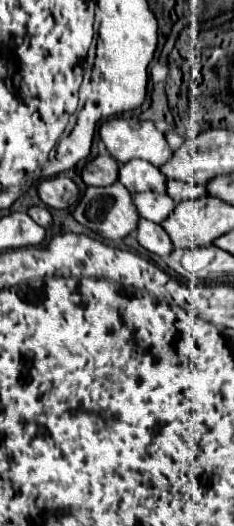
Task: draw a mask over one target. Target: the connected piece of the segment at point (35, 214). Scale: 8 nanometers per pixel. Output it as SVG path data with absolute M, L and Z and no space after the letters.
M29 207L29 217L37 223L37 225L41 225L41 227L49 227L51 225L51 213L49 213L49 209L45 209L45 207Z

